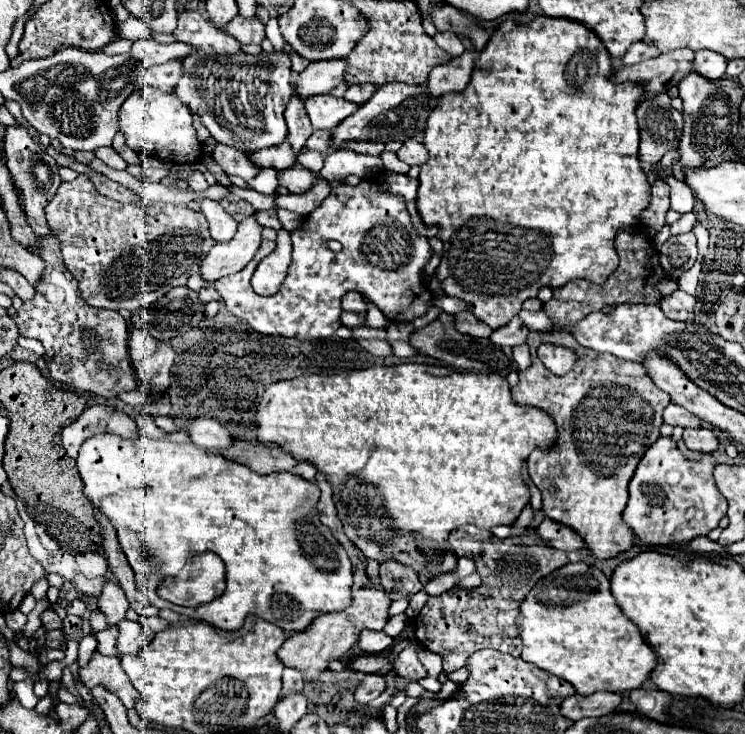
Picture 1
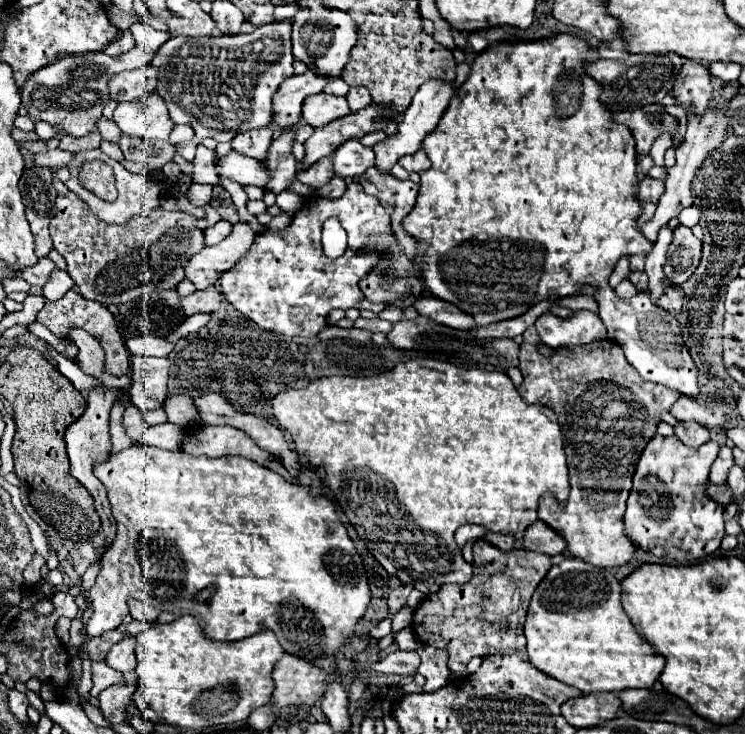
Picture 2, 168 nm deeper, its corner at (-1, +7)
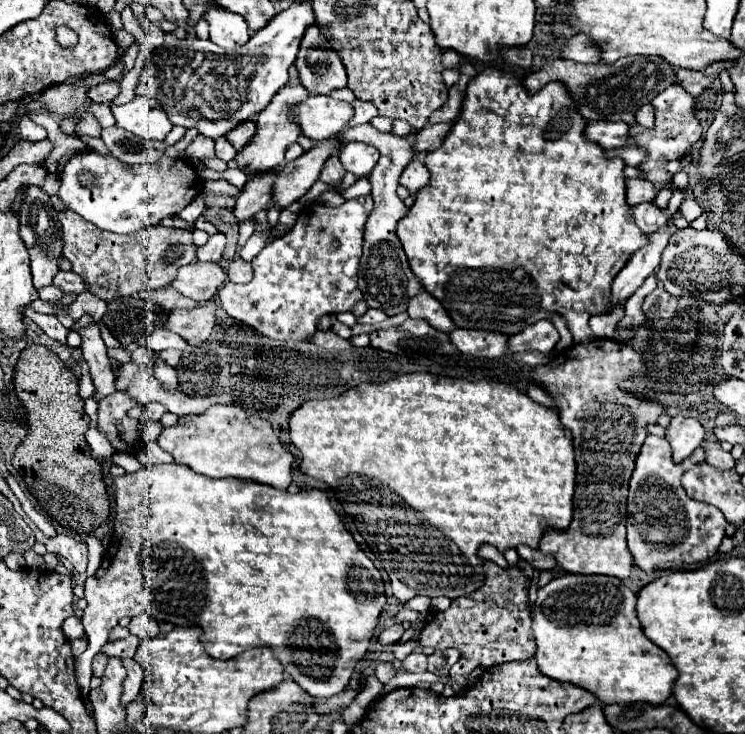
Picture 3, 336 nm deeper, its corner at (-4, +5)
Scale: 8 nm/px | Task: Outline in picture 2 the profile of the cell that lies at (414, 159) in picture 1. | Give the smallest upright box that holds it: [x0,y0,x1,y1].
[400,150,430,172]

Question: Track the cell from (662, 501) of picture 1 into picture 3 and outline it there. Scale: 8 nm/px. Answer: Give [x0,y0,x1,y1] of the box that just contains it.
[627,436,725,572]

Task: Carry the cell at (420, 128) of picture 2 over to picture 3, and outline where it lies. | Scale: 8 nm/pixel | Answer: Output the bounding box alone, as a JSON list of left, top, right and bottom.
[337,124,423,316]

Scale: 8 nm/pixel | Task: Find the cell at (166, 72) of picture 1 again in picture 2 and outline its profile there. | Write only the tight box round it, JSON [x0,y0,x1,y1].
[108,66,158,102]

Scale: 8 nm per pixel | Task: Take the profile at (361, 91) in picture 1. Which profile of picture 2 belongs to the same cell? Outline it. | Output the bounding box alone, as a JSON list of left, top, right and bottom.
[346,86,372,112]

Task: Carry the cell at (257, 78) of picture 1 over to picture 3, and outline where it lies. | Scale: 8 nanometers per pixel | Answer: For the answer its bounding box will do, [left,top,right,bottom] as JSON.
[137,2,315,140]

